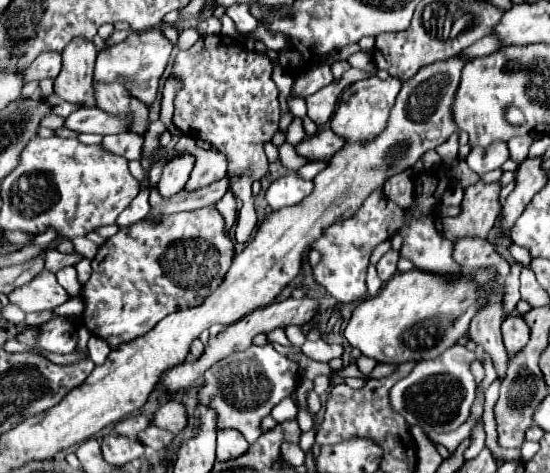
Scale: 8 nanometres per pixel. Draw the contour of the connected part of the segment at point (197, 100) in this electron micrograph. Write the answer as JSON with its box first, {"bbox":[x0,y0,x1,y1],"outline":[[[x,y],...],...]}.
{"bbox":[172,35,280,243],"outline":[[[226,35],[200,37],[188,51],[174,59],[172,75],[182,83],[174,97],[174,125],[192,139],[212,143],[230,155],[228,173],[234,175],[232,195],[242,201],[236,223],[236,241],[246,243],[256,227],[252,181],[264,177],[268,159],[262,145],[278,129],[280,105],[278,87],[272,81],[272,63],[266,53],[250,51]]]}

